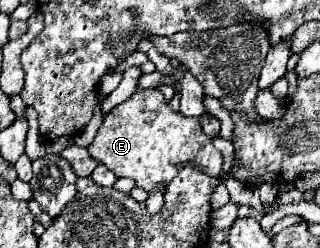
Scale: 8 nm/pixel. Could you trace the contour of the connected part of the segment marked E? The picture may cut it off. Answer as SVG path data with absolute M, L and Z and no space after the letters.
M159 89L135 91L125 103L109 111L87 149L93 159L109 167L117 177L131 177L137 187L147 193L163 191L187 163L199 161L197 165L201 165L201 169L211 177L219 177L223 165L221 153L201 131L199 119L171 111Z

